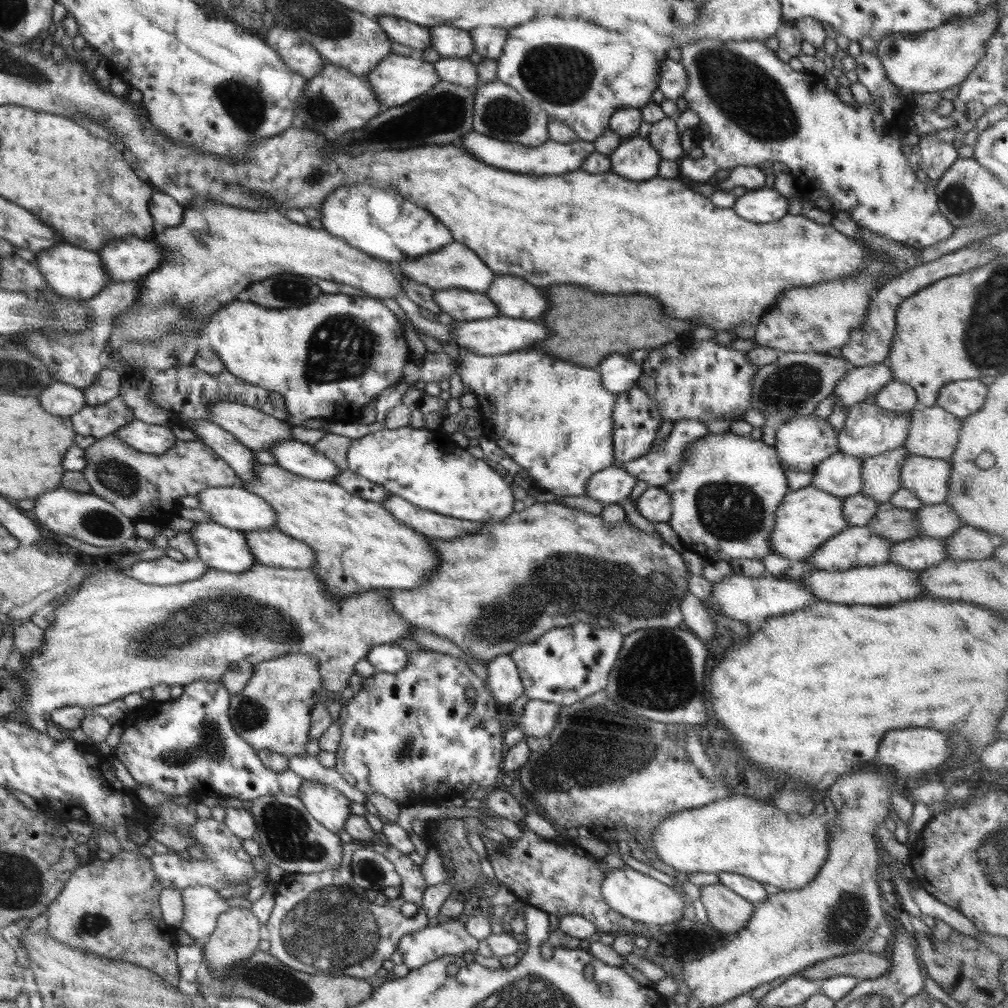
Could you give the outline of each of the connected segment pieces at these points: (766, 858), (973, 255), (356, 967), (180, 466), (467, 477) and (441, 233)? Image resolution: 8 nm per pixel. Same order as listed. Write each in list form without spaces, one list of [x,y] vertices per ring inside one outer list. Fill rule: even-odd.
[[[728,796],[695,809],[683,810],[667,816],[653,830],[651,839],[658,858],[679,872],[733,872],[761,883],[773,884],[780,890],[798,891],[820,872],[829,853],[829,822],[822,821],[822,810],[810,816],[788,814],[775,805],[748,798]]]
[[[984,247],[961,248],[956,252],[951,252],[950,254],[941,256],[940,258],[937,258],[932,262],[920,264],[916,266],[914,269],[908,271],[908,273],[904,273],[900,275],[900,277],[896,277],[892,279],[892,281],[889,281],[888,283],[880,286],[880,288],[876,290],[876,292],[874,292],[874,295],[872,295],[872,298],[868,303],[866,316],[865,319],[862,321],[862,324],[857,329],[852,329],[849,332],[850,336],[848,342],[844,346],[841,346],[839,350],[834,350],[832,354],[839,355],[842,358],[845,358],[845,360],[852,364],[854,368],[860,366],[874,366],[875,364],[880,364],[887,358],[888,353],[890,352],[891,342],[896,332],[896,311],[897,308],[900,306],[900,303],[905,298],[911,297],[913,294],[916,294],[916,292],[918,292],[919,290],[922,290],[923,288],[930,286],[934,282],[940,281],[952,275],[958,275],[960,273],[964,273],[972,269],[980,268],[981,266],[988,264],[991,260],[998,258],[999,255],[1004,254],[999,254],[998,251],[993,251],[992,249],[985,249]]]
[[[355,840],[344,843],[343,857],[337,869],[311,873],[286,873],[274,885],[275,906],[265,924],[266,938],[270,941],[267,950],[282,964],[311,975],[331,977],[351,976],[372,980],[376,972],[382,968],[384,960],[397,950],[400,939],[406,934],[422,930],[428,925],[428,916],[424,912],[422,902],[424,891],[428,888],[420,871],[420,866],[386,842],[380,845],[366,845]],[[387,886],[402,886],[401,894],[396,900],[389,900],[384,906],[376,906],[362,896],[362,889],[383,891]],[[412,903],[418,908],[414,916],[402,915],[403,904]]]
[[[113,434],[84,449],[86,466],[81,470],[92,493],[107,499],[134,521],[152,521],[155,526],[176,518],[178,500],[208,487],[232,486],[238,482],[232,467],[202,441],[177,440],[166,453],[153,455],[128,446]]]
[[[408,425],[354,439],[347,450],[347,465],[353,473],[433,513],[495,523],[514,512],[516,500],[510,484],[483,459],[468,454],[464,444],[437,430]]]
[[[356,183],[342,186],[331,193],[319,210],[322,213],[319,221],[322,222],[323,228],[332,236],[343,238],[348,244],[370,256],[383,261],[409,261],[436,252],[450,242],[454,242],[451,232],[444,226],[444,223],[436,219],[428,210],[402,198],[398,190],[392,190],[392,188],[382,190],[382,188],[374,188],[368,184]]]

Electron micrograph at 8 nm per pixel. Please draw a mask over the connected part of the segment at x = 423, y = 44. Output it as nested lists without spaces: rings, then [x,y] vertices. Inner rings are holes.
[[[381,16],[374,19],[394,42],[411,46],[420,52],[431,46],[428,27],[393,16]]]

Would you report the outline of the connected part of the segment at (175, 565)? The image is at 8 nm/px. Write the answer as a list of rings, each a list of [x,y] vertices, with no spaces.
[[[163,556],[153,560],[141,560],[130,565],[126,574],[144,584],[169,585],[188,582],[202,576],[211,566],[199,558],[186,558],[176,561]]]

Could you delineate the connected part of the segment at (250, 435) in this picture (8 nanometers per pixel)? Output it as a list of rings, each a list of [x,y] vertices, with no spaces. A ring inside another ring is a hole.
[[[212,401],[210,406],[210,421],[230,434],[233,434],[242,444],[245,444],[252,450],[267,451],[272,445],[276,443],[295,439],[291,435],[290,424],[280,422],[276,418],[257,410],[256,407],[243,405],[237,402],[228,401]]]

